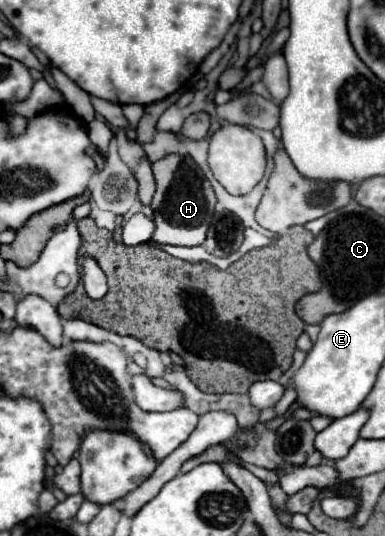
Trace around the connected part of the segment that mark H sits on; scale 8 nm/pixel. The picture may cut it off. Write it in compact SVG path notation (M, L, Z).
M168 154L152 164L156 176L156 194L152 200L154 210L154 236L152 242L156 244L174 244L174 246L200 246L206 240L208 224L214 216L216 196L212 186L208 184L206 176L194 164L190 156Z

